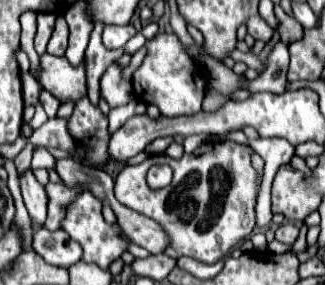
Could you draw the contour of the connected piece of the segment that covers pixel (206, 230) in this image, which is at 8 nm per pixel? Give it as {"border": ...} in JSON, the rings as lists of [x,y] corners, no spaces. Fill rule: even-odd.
{"border":[[[208,141],[197,148],[193,154],[183,154],[179,160],[173,160],[165,154],[149,156],[145,162],[137,165],[126,165],[119,176],[115,178],[115,198],[135,210],[141,212],[153,220],[157,220],[169,236],[173,236],[173,244],[169,248],[169,256],[181,258],[189,256],[203,264],[215,264],[219,258],[223,258],[231,246],[247,240],[255,228],[255,204],[257,204],[257,172],[251,164],[251,148],[245,144],[233,142]],[[155,164],[169,164],[173,168],[173,182],[165,188],[153,190],[146,182],[147,170]]]}

